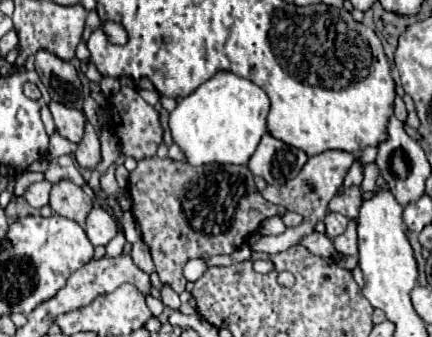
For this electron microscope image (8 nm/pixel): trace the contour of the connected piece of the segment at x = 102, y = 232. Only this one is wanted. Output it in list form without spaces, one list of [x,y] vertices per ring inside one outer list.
[[[92,207],[92,211],[88,213],[84,231],[92,241],[92,245],[96,247],[96,245],[108,245],[108,241],[116,235],[118,227],[116,227],[116,221],[102,207]]]

